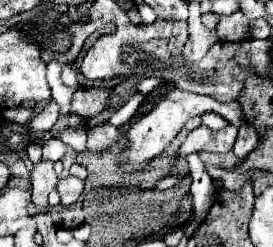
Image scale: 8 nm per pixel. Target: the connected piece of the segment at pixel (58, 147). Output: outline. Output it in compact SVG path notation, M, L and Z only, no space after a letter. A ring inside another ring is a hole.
M52 137L42 146L42 157L44 160L52 162L60 161L65 155L67 148L61 140Z

